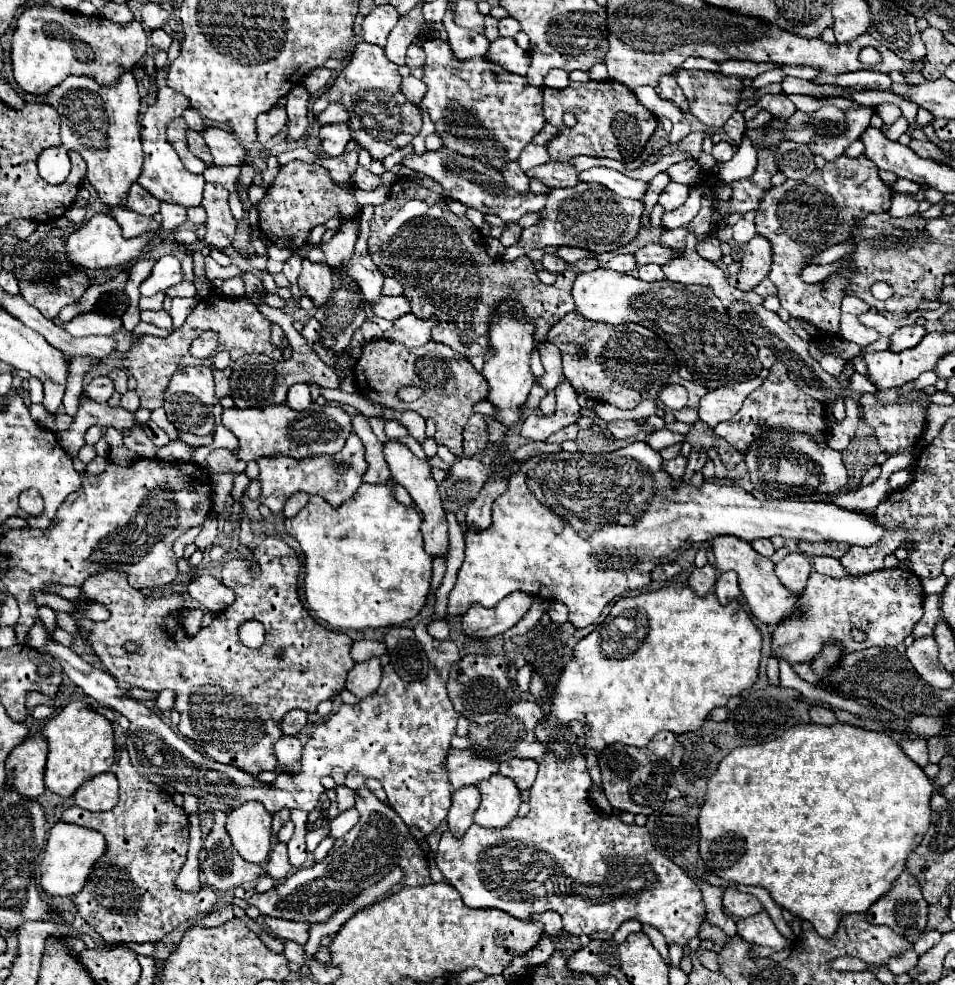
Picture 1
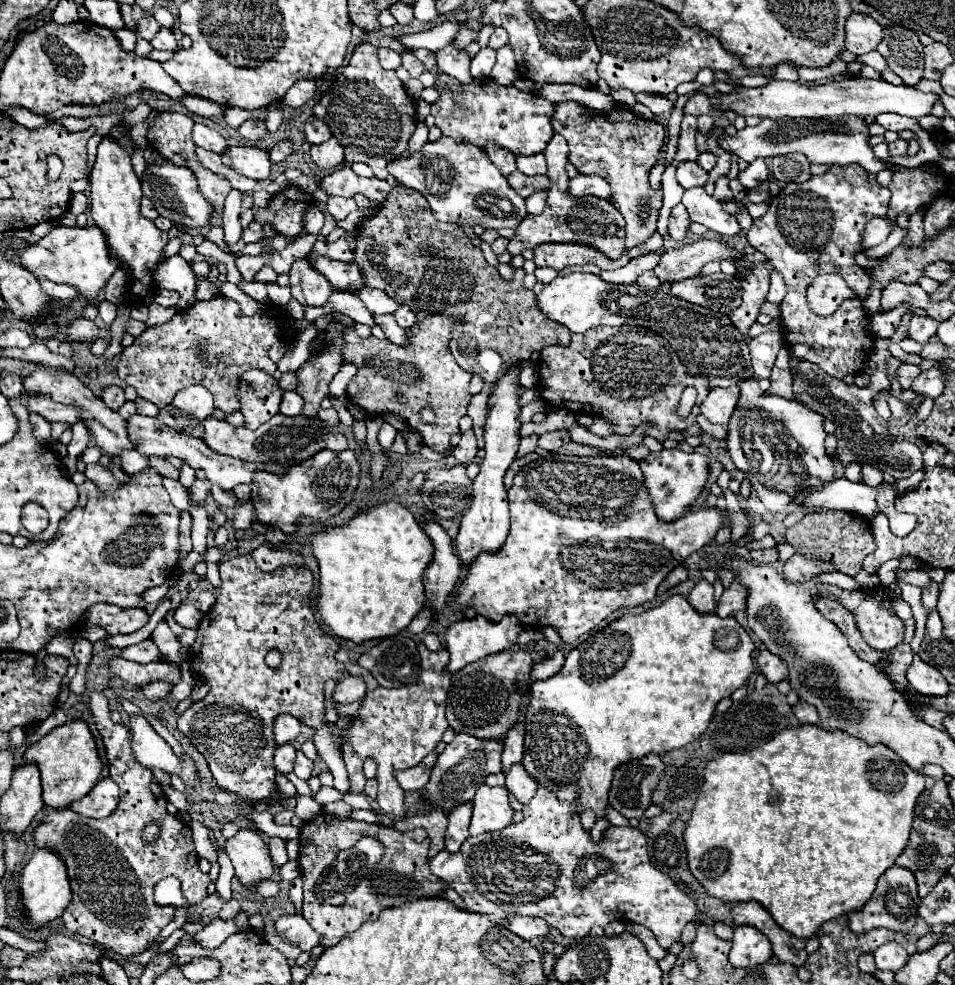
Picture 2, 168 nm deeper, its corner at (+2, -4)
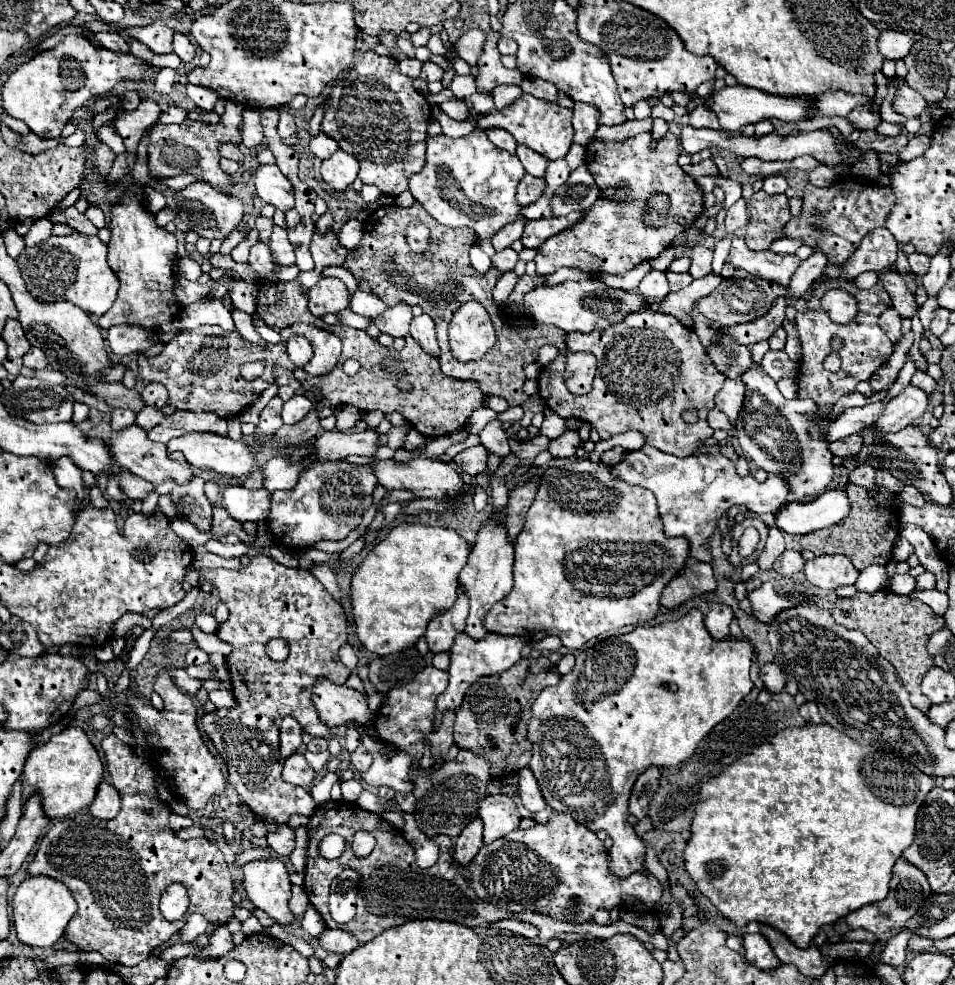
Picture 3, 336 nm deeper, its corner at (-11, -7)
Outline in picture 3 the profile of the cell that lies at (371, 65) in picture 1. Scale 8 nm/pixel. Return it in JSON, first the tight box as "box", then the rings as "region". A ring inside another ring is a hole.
{"box":[320,52,432,196],"region":[[[366,52],[362,60],[358,60],[344,80],[338,80],[330,92],[328,102],[324,106],[324,120],[320,130],[334,138],[338,146],[352,154],[360,164],[358,178],[362,184],[374,184],[386,196],[398,196],[408,190],[408,178],[422,170],[424,154],[426,154],[426,126],[432,118],[432,108],[428,100],[414,90],[412,78],[404,76],[398,68],[398,60],[392,56],[378,56],[374,52]]]}

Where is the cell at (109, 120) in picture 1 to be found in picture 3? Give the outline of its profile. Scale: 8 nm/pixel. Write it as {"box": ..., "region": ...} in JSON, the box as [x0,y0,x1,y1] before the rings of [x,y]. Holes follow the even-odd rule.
{"box":[96,194,180,330],"region":[[[128,194],[120,204],[112,208],[110,216],[112,238],[108,244],[108,264],[118,276],[120,290],[114,306],[106,316],[96,320],[98,328],[108,330],[116,324],[138,326],[144,330],[158,330],[162,324],[168,324],[180,312],[180,306],[174,298],[174,270],[172,260],[176,254],[176,238],[164,228],[156,226],[150,212]]]}

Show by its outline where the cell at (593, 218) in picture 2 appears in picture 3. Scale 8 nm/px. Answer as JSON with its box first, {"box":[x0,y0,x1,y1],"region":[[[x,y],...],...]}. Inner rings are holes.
{"box":[522,212,584,248],"region":[[[574,212],[568,216],[560,216],[560,218],[544,218],[544,220],[530,220],[526,222],[524,234],[522,234],[522,244],[524,248],[538,248],[542,242],[546,242],[550,236],[574,226],[580,218],[584,216],[584,212]]]}

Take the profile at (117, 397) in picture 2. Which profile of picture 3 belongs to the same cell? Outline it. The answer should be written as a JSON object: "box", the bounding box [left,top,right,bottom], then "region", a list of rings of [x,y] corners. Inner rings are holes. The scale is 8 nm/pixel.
{"box":[110,408,136,432],"region":[[[116,408],[112,412],[112,418],[110,418],[110,428],[112,432],[120,432],[122,428],[128,428],[132,426],[136,420],[136,414],[132,410],[126,410],[126,408]]]}

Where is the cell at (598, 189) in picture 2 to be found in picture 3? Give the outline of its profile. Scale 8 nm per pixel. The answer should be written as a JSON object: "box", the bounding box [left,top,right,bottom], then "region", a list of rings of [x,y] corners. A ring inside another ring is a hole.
{"box":[552,164,600,216],"region":[[[586,164],[578,166],[570,172],[564,186],[560,186],[552,196],[552,214],[566,216],[570,212],[586,212],[598,200],[600,190],[594,184],[592,174],[588,172]]]}

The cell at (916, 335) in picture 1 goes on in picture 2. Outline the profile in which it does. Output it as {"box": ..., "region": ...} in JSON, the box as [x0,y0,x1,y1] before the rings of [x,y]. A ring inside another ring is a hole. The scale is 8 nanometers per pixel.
{"box":[907,315,937,345],"region":[[[913,315],[911,323],[909,323],[909,329],[907,329],[907,337],[921,343],[921,345],[927,345],[929,337],[935,335],[937,331],[937,321],[933,321],[931,317],[921,317],[921,315]]]}

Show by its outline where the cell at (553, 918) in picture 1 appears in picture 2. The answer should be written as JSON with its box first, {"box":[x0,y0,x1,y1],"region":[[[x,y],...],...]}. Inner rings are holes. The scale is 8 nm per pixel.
{"box":[503,917,549,941],"region":[[[513,917],[513,919],[505,919],[503,925],[519,935],[521,939],[525,941],[531,941],[531,939],[545,939],[549,935],[549,925],[545,919],[541,917]]]}

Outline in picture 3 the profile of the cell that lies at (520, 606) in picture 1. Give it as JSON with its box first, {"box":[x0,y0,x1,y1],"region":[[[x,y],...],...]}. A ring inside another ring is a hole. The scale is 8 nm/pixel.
{"box":[436,634,526,718],"region":[[[466,634],[462,636],[456,636],[454,640],[454,646],[450,650],[450,684],[448,688],[438,696],[436,700],[436,712],[438,712],[438,718],[452,710],[456,712],[460,706],[462,706],[462,700],[464,700],[464,694],[466,690],[482,676],[492,676],[492,674],[500,674],[504,670],[508,670],[514,662],[518,662],[522,656],[520,656],[520,650],[524,648],[526,640],[518,640],[518,636],[498,636],[498,634],[488,634],[486,638],[482,640],[468,640]]]}

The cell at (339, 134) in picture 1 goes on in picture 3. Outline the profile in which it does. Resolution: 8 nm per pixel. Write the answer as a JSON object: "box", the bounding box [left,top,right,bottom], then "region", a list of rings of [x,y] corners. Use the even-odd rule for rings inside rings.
{"box":[320,150,358,192],"region":[[[338,150],[328,160],[322,162],[320,174],[322,174],[322,180],[334,192],[346,192],[358,176],[358,162],[354,160],[354,156]]]}

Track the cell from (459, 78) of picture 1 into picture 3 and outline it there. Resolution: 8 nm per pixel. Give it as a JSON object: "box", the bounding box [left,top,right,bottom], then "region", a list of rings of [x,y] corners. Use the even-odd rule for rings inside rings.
{"box":[478,94,574,160],"region":[[[522,94],[514,104],[510,104],[504,110],[496,110],[488,116],[484,116],[478,122],[480,130],[488,130],[488,128],[504,128],[508,130],[514,140],[518,144],[526,144],[528,148],[532,148],[534,152],[542,154],[548,160],[558,160],[564,158],[572,146],[572,138],[574,138],[574,130],[572,130],[572,110],[560,108],[554,102],[546,102],[540,98],[534,98],[530,94]]]}

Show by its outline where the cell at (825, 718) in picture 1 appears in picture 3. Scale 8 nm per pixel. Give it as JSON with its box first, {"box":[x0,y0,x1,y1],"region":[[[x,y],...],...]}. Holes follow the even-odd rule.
{"box":[800,702,822,724],"region":[[[804,702],[800,706],[800,716],[806,720],[806,722],[812,722],[812,724],[822,724],[822,718],[818,714],[818,706],[814,702]]]}

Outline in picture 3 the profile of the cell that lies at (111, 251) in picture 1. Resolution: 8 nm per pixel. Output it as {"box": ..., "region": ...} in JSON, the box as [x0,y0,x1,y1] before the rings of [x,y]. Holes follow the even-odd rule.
{"box":[16,236,118,314],"region":[[[50,236],[46,242],[26,246],[16,260],[28,292],[38,302],[72,302],[88,314],[106,314],[118,294],[118,278],[106,264],[106,244],[98,236]]]}

